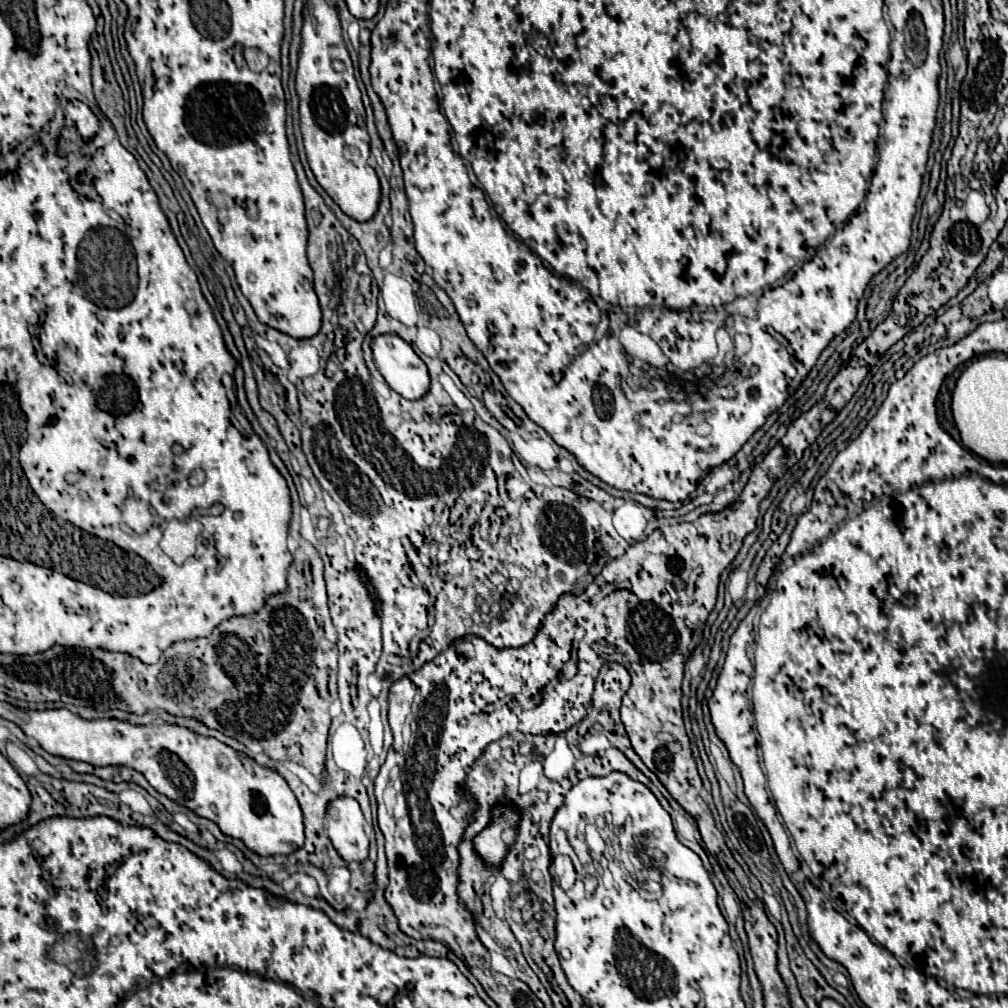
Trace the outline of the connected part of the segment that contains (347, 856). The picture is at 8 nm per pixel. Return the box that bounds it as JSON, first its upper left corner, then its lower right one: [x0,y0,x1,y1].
[326,795,368,863]

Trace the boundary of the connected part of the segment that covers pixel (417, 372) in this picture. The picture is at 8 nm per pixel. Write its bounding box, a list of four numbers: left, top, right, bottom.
[372,333,428,399]

